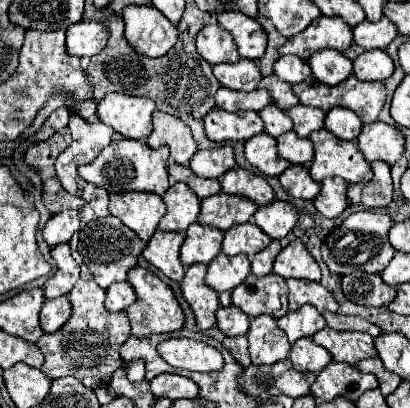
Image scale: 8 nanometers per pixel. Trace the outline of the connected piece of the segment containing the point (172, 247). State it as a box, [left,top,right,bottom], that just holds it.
[143,230,185,282]

